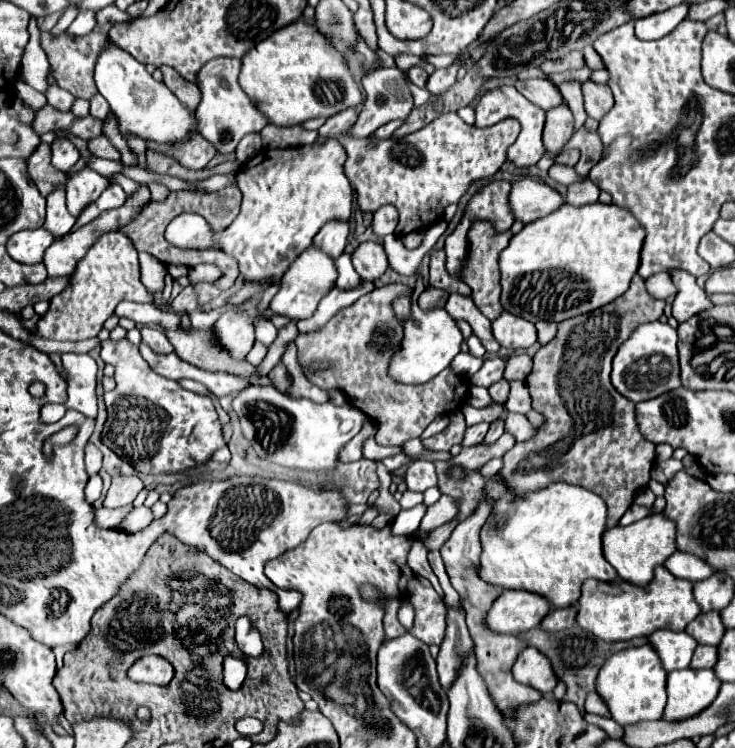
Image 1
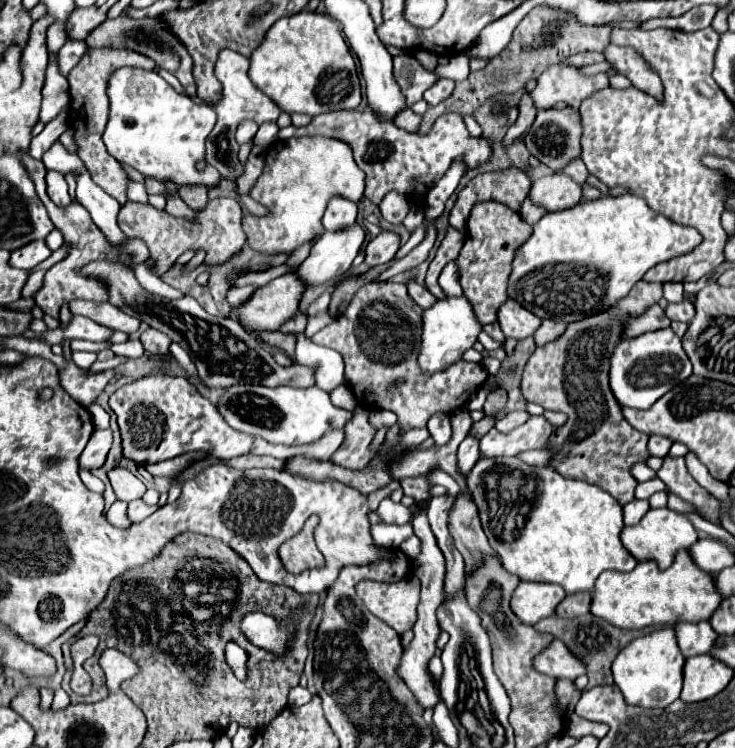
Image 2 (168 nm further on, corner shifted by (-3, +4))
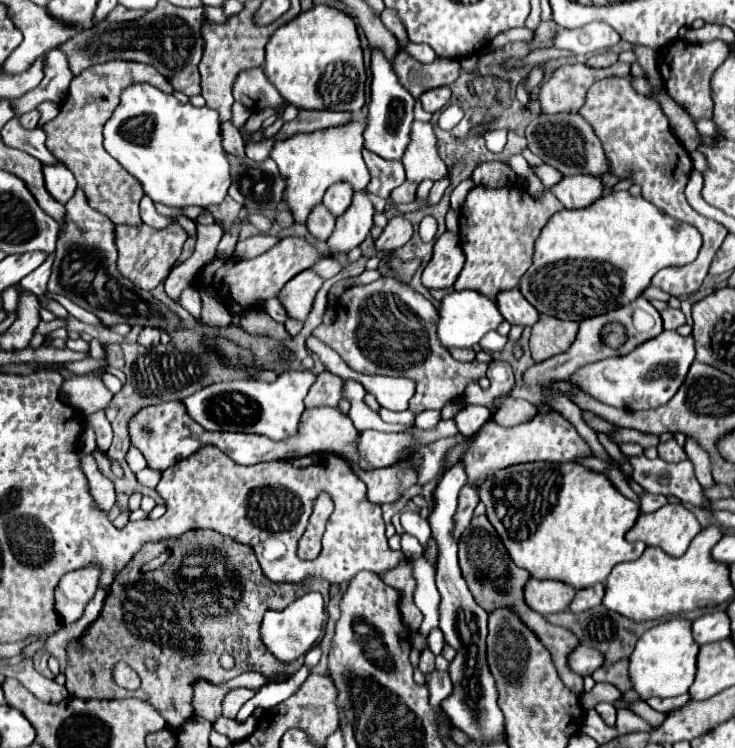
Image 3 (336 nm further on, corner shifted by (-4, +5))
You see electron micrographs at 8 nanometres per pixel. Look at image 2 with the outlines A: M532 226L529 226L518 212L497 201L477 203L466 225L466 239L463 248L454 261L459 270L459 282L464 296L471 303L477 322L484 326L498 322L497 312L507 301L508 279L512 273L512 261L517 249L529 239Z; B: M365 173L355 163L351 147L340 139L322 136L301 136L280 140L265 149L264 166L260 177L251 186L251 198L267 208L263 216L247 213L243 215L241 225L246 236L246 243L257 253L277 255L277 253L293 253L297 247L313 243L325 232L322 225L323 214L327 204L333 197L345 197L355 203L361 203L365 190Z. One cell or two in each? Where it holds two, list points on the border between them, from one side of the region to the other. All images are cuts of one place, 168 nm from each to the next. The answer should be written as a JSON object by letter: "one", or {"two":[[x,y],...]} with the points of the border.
{"A":"one","B":"one"}

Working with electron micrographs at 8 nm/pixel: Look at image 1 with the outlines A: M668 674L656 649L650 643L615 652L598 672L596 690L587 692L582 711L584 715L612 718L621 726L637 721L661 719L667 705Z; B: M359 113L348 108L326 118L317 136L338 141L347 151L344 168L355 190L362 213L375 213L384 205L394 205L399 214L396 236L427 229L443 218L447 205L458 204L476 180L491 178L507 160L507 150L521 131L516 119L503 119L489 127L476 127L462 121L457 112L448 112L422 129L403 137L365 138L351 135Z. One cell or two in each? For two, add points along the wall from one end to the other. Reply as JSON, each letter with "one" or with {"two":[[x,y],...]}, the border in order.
{"A":{"two":[[596,690],[607,704],[611,717]]},"B":"one"}

